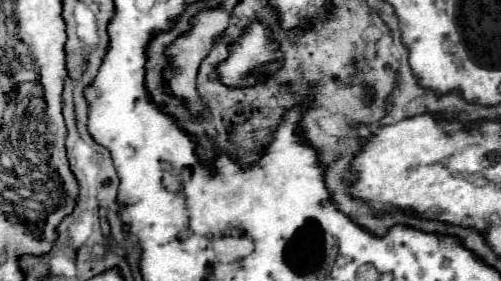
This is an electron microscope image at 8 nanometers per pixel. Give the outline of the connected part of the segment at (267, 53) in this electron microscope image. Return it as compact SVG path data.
M254 20L252 24L246 26L246 32L228 46L228 58L218 64L216 72L220 76L220 84L228 88L248 88L248 86L258 84L260 80L268 80L276 76L276 72L282 66L284 66L284 54L278 42L272 38L270 30L262 22Z

